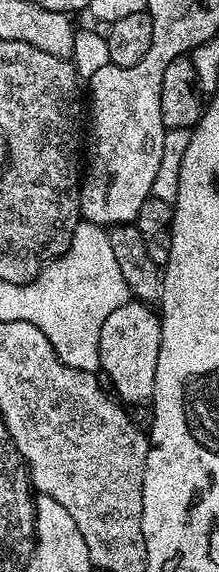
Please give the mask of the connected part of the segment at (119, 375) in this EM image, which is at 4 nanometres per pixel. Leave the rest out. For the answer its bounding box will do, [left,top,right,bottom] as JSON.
[99,299,161,403]

